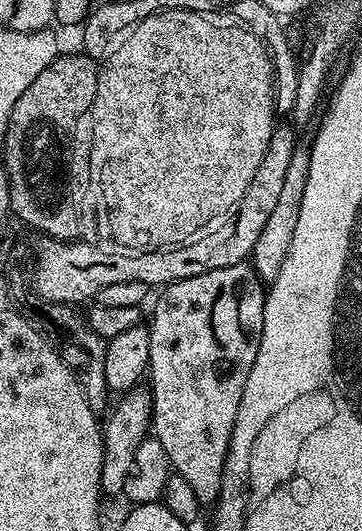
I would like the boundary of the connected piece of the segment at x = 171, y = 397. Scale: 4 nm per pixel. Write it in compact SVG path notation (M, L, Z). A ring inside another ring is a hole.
M248 263L230 265L204 275L175 281L164 287L149 321L149 393L152 407L152 433L165 450L172 471L189 480L200 507L219 501L224 461L231 443L241 394L260 347L264 330L265 288Z

